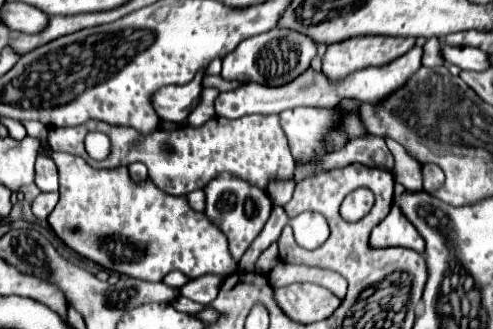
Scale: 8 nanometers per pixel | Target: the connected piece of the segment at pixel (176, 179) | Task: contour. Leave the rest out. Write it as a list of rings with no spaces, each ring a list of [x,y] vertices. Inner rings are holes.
[[[249,115],[241,119],[213,117],[201,127],[181,127],[173,131],[155,131],[145,139],[139,139],[139,133],[133,127],[111,127],[109,123],[91,119],[83,127],[63,127],[49,131],[49,145],[53,151],[65,151],[77,157],[83,157],[95,169],[111,169],[121,165],[131,165],[141,161],[149,169],[149,177],[171,195],[189,195],[195,189],[203,189],[211,179],[221,173],[231,173],[259,189],[267,189],[271,179],[291,179],[293,177],[293,157],[279,125],[277,115]],[[89,131],[103,131],[111,139],[111,153],[105,161],[93,161],[85,147],[83,137]]]

